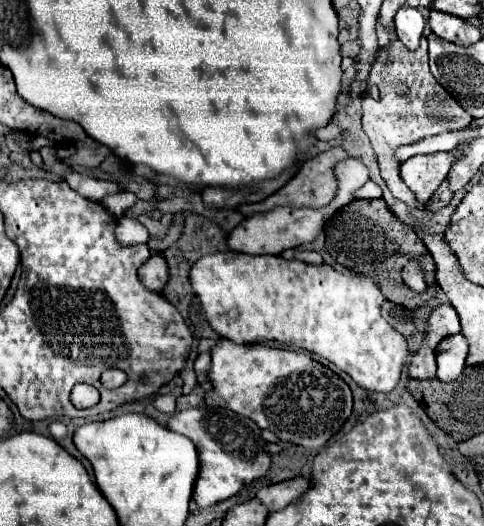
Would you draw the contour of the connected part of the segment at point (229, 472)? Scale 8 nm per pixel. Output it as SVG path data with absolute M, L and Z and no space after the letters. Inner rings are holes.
M192 407L174 413L166 427L192 439L192 443L196 445L200 471L192 497L200 507L210 507L236 495L244 485L252 483L256 477L262 477L270 467L270 453L264 451L264 441L260 437L258 425L234 411Z

